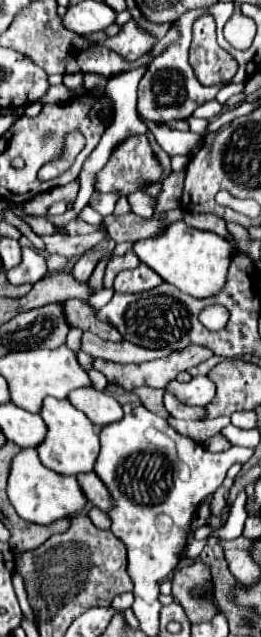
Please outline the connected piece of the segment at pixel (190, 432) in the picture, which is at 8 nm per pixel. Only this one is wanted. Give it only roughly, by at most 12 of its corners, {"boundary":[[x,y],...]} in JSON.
{"boundary":[[227,416],[201,422],[169,418],[179,434],[203,444],[227,426]]}

